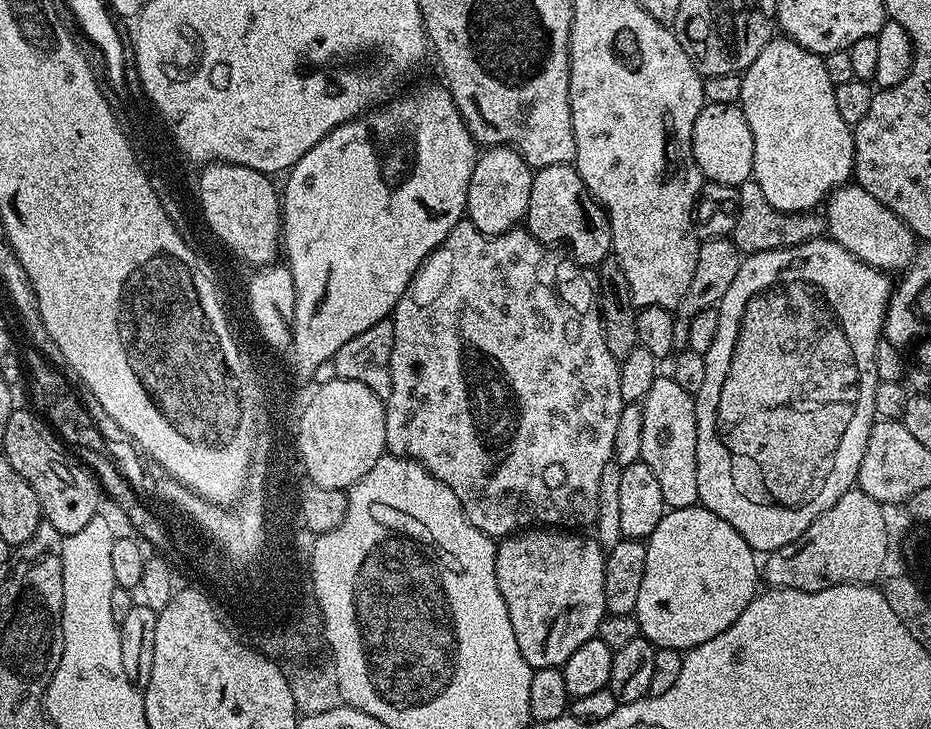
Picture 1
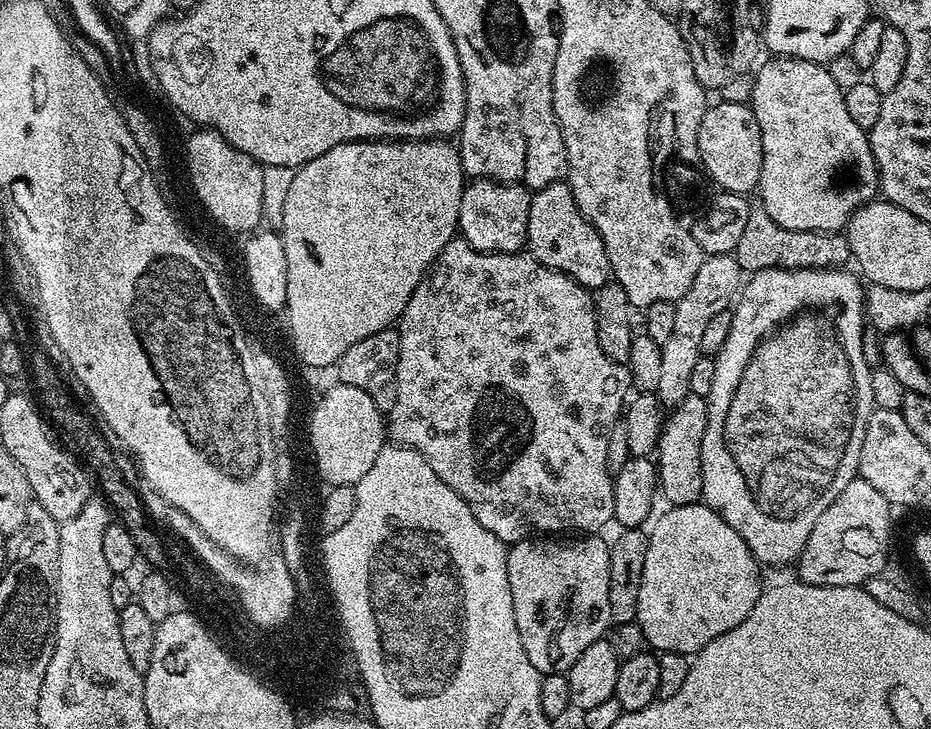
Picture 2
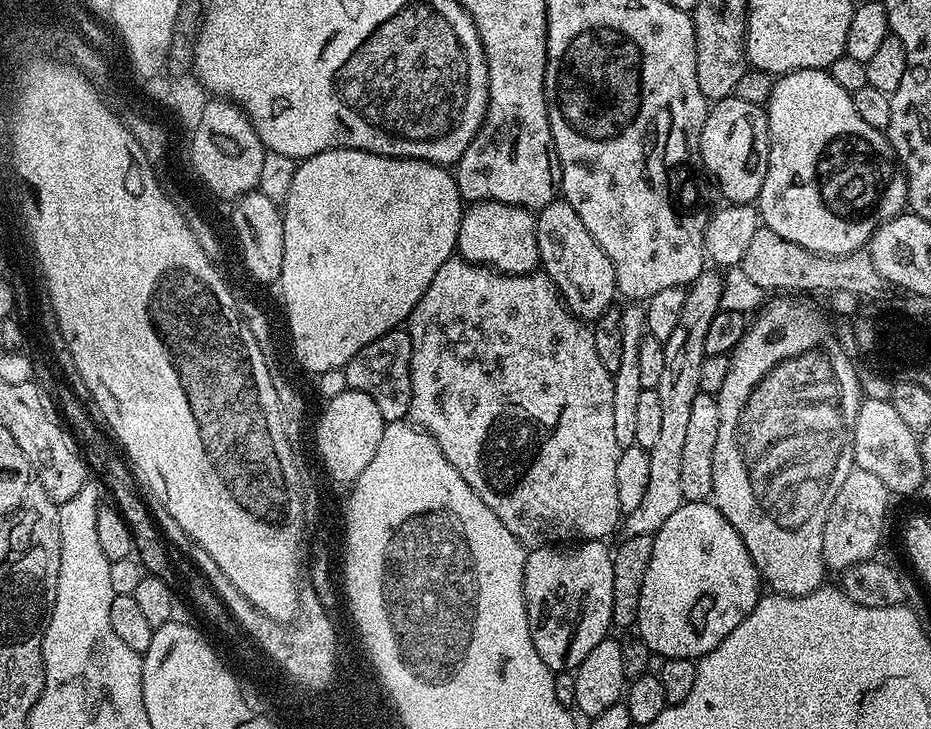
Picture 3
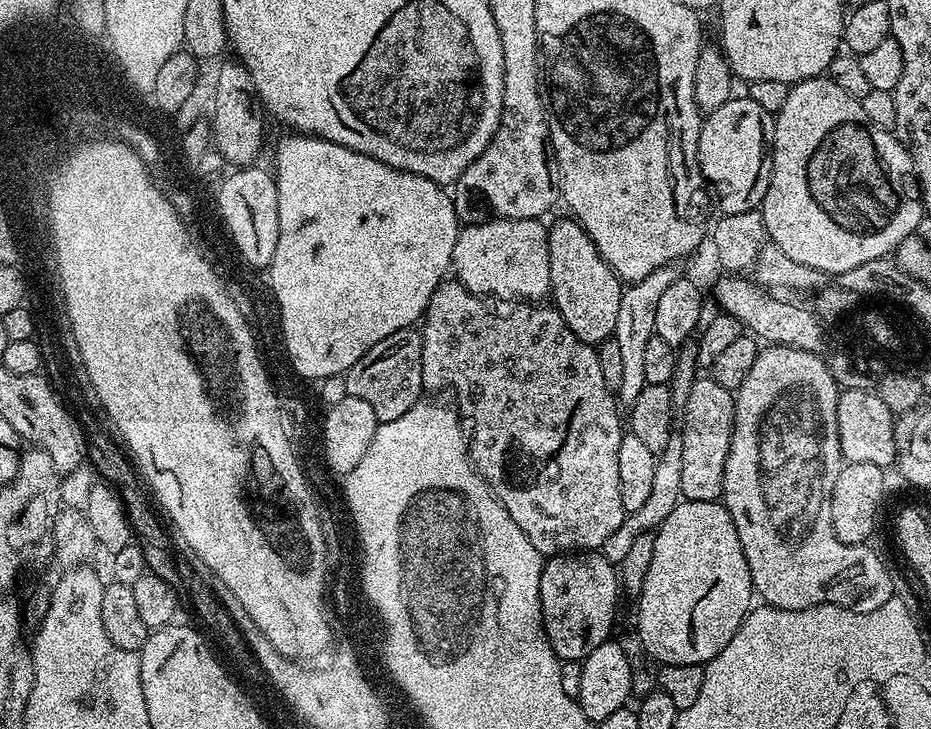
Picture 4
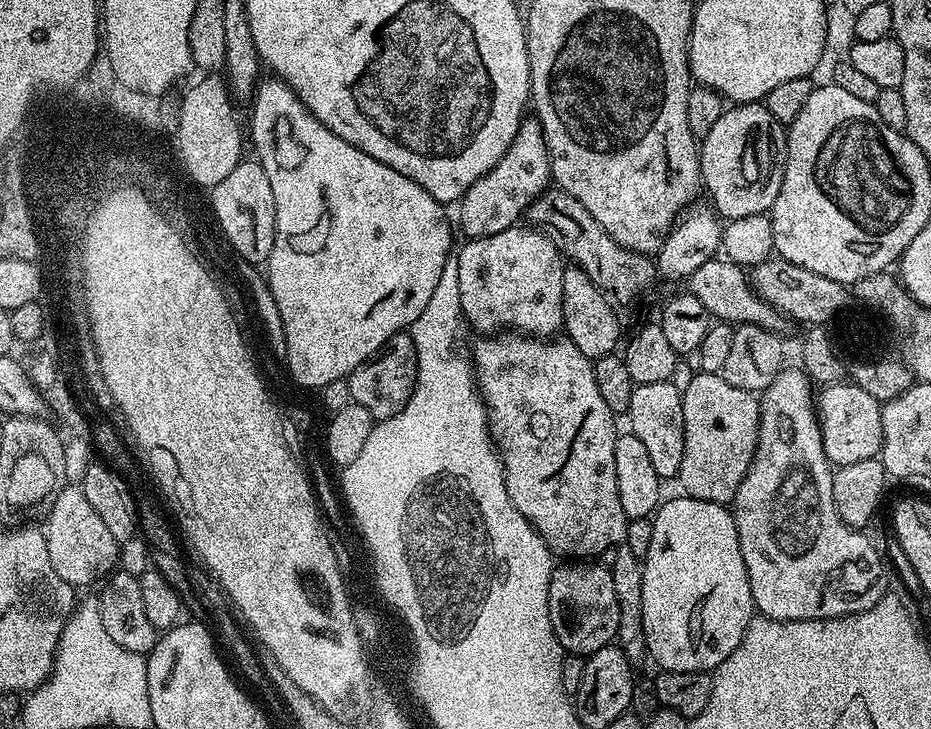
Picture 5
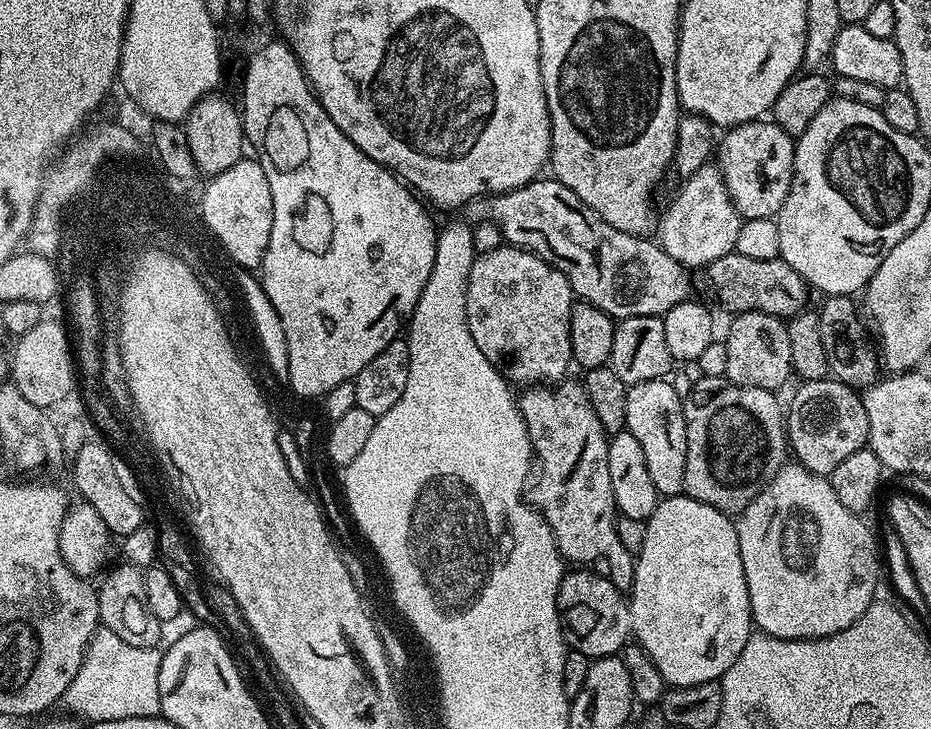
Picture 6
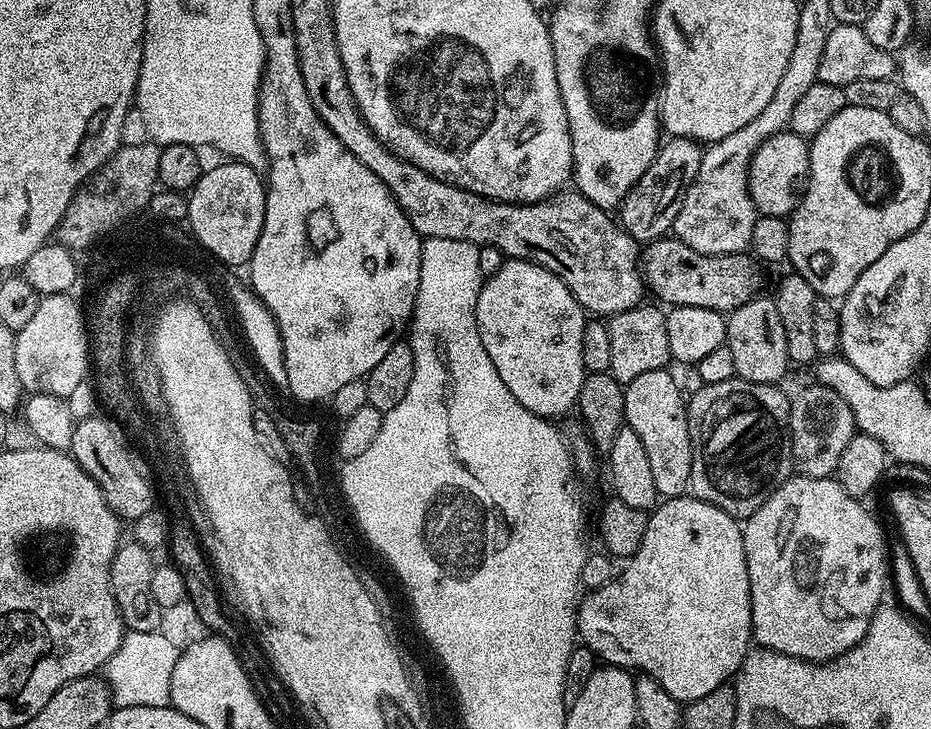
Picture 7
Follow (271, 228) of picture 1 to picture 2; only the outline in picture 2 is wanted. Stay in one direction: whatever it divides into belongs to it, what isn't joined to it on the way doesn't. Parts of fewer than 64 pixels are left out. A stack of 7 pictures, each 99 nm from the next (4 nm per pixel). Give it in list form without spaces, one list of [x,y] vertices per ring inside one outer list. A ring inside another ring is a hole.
[[[197,129],[185,144],[186,156],[192,160],[194,182],[212,214],[224,224],[238,224],[249,233],[255,231],[263,221],[264,166],[211,129]]]

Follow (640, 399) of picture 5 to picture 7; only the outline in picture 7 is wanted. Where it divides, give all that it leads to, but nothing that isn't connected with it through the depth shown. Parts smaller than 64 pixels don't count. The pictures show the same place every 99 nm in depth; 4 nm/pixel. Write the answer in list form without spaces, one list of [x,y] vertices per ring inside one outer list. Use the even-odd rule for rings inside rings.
[[[668,368],[646,370],[646,374],[638,374],[638,378],[631,380],[624,389],[624,422],[630,430],[634,430],[634,434],[638,434],[642,447],[646,449],[656,495],[660,498],[685,495],[692,482],[692,447],[686,396],[680,393],[670,373]]]

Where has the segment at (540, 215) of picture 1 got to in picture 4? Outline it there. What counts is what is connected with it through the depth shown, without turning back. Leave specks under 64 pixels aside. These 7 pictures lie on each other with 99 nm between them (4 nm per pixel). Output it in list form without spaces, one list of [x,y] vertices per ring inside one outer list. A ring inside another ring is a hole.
[[[567,219],[547,225],[552,283],[550,300],[578,339],[598,346],[604,340],[613,339],[614,322],[618,322],[618,302],[622,302],[624,288],[620,277],[601,258],[599,250],[579,220]]]

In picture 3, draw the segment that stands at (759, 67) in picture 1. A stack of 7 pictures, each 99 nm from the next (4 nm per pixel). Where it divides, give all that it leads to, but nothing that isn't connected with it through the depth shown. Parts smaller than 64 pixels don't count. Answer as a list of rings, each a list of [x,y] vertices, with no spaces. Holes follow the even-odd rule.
[[[807,68],[777,75],[766,111],[770,154],[758,211],[763,227],[774,230],[778,238],[819,254],[844,256],[863,249],[887,220],[893,220],[908,208],[908,180],[892,153],[887,135],[858,118],[852,93],[834,82],[831,71]]]

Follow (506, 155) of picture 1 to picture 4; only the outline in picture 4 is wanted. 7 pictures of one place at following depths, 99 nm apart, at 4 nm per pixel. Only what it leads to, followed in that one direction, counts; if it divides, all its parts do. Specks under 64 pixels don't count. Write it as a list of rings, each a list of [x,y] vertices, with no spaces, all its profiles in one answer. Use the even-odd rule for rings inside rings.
[[[484,218],[475,224],[464,224],[454,242],[451,271],[473,296],[495,298],[500,302],[540,302],[549,295],[550,250],[548,229],[540,220],[501,220]]]

